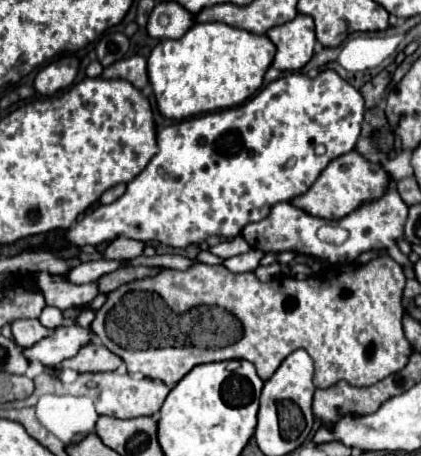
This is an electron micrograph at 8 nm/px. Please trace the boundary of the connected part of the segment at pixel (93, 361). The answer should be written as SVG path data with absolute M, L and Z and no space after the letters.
M86 344L80 348L80 352L72 358L66 358L60 362L62 368L72 368L76 372L112 372L122 364L122 360L112 354L102 344Z

